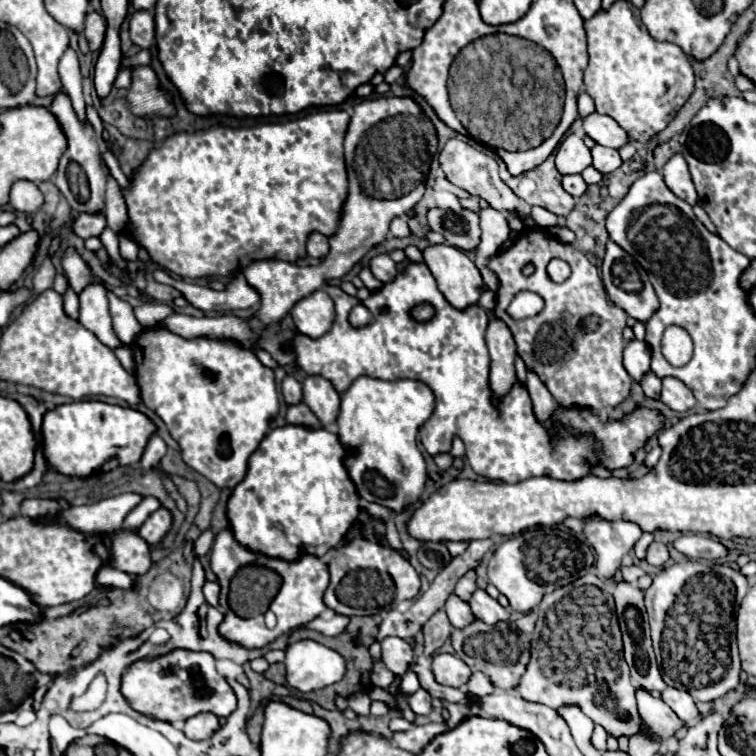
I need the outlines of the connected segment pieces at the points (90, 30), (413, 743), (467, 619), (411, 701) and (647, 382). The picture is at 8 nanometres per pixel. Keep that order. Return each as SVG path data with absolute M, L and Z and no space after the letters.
M88 11L86 13L86 29L84 35L88 39L90 51L98 51L100 45L104 43L104 33L106 33L106 19L96 13L96 11Z
M428 723L428 725L414 725L408 733L394 733L394 743L406 751L420 753L436 735L448 731L448 723Z
M452 595L452 597L446 601L444 611L446 611L446 615L448 615L448 619L450 619L450 623L452 623L454 627L466 627L466 625L470 625L470 623L474 621L474 615L472 615L472 611L470 611L470 605L468 605L466 601L458 599L456 595Z
M418 689L416 693L412 693L412 695L408 697L408 705L410 705L410 709L412 709L416 715L428 715L430 709L432 709L430 701L432 701L432 697L430 697L430 693L424 691L424 689Z
M648 373L644 379L642 379L642 389L646 393L646 397L650 399L660 399L660 391L662 391L662 381L654 375L654 373Z

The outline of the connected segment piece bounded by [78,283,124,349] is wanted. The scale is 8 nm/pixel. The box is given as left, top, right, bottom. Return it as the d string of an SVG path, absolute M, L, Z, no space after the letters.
M90 283L84 287L80 297L80 323L90 329L106 347L118 349L124 343L116 337L112 329L112 319L108 313L108 299L106 287L100 283Z

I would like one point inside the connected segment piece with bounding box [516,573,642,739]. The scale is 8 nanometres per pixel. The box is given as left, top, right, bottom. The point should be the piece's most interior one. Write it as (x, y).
(576, 651)

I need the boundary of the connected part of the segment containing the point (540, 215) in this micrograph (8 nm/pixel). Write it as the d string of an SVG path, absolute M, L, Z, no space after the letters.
M530 207L530 217L540 225L540 227L558 227L560 221L554 213L548 213L546 209L540 207Z

